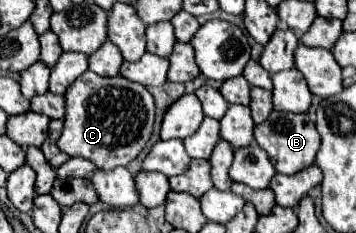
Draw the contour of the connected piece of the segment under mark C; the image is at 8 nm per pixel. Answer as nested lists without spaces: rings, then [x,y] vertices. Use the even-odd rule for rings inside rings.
[[[84,71],[64,93],[64,127],[62,135],[56,141],[60,151],[64,151],[70,157],[84,157],[92,161],[100,169],[112,169],[112,167],[126,167],[146,145],[152,133],[154,123],[154,97],[148,93],[148,89],[140,83],[132,83],[120,75],[116,77],[100,77],[92,71]]]

